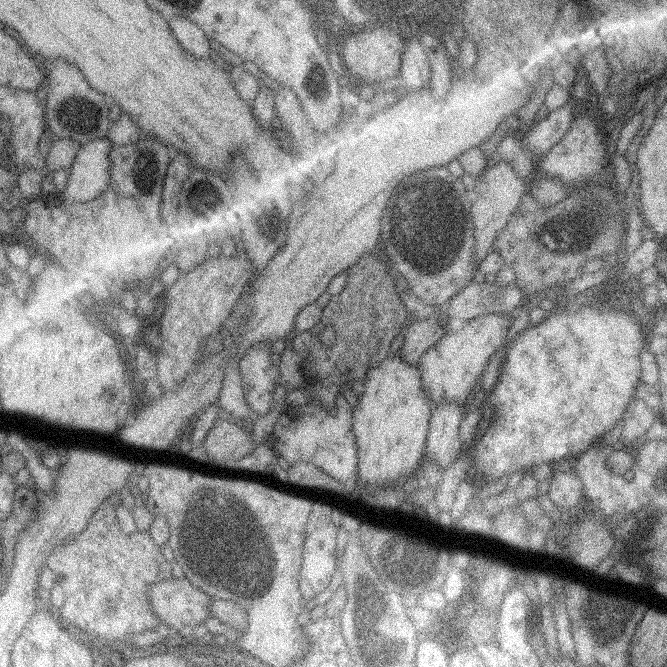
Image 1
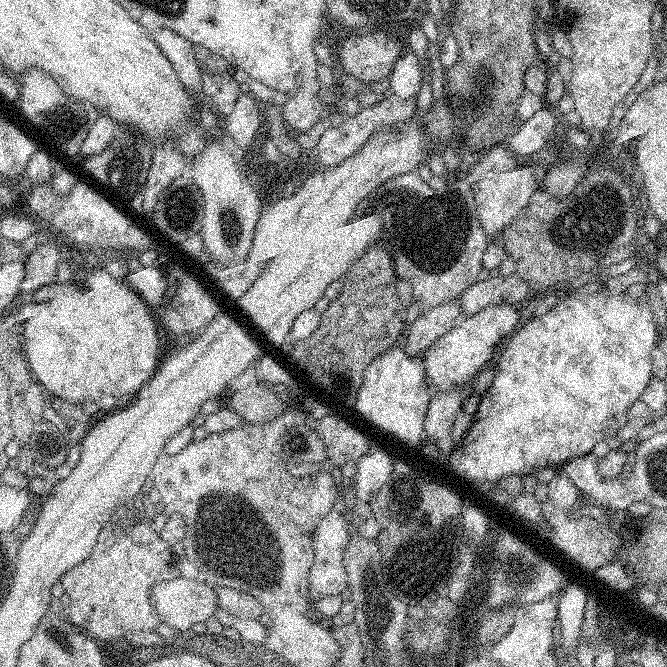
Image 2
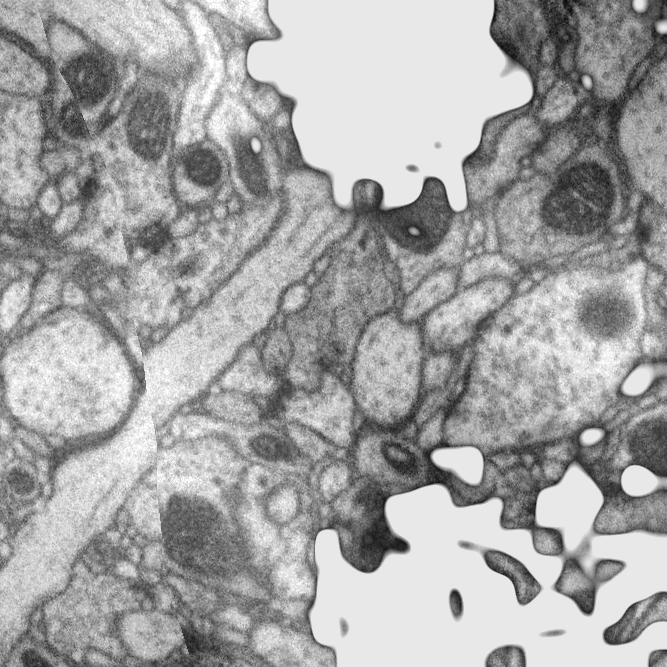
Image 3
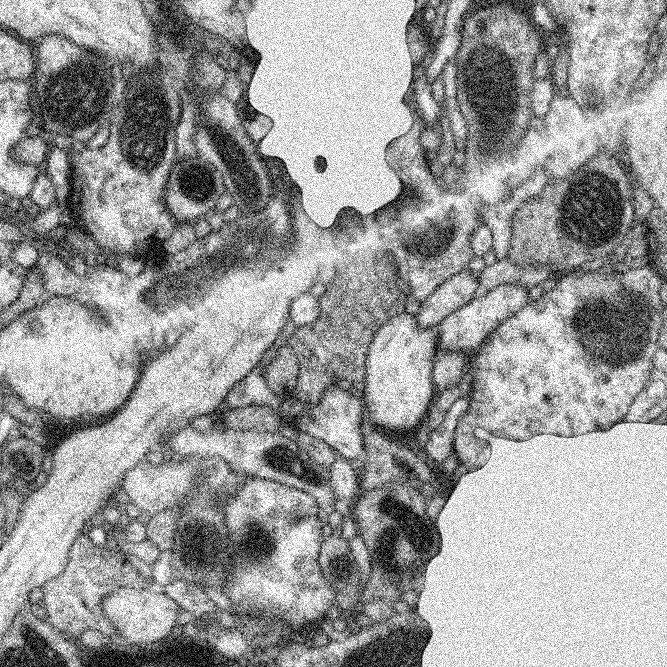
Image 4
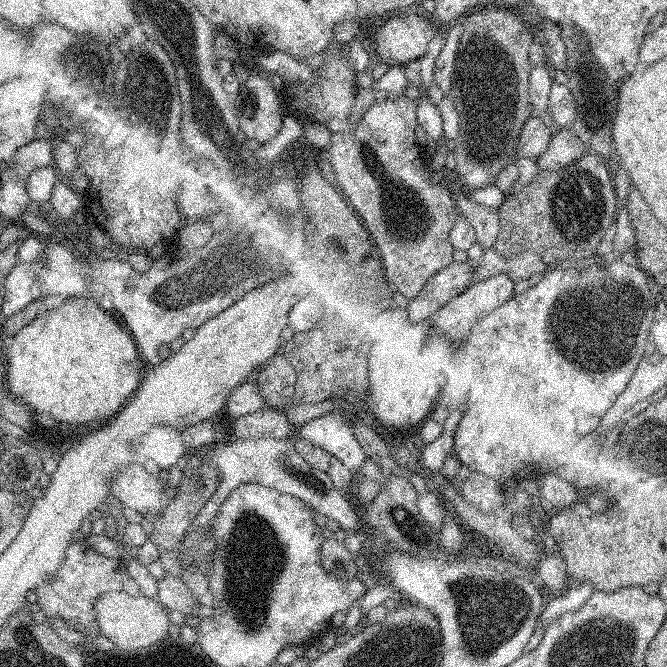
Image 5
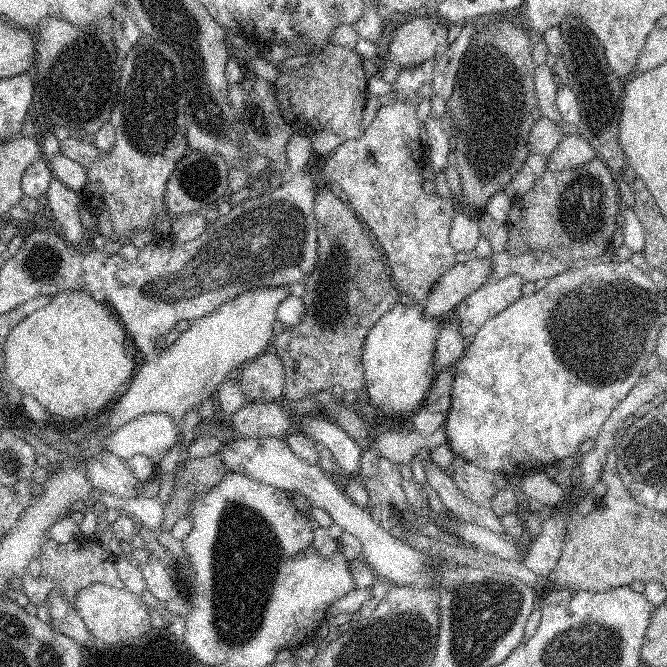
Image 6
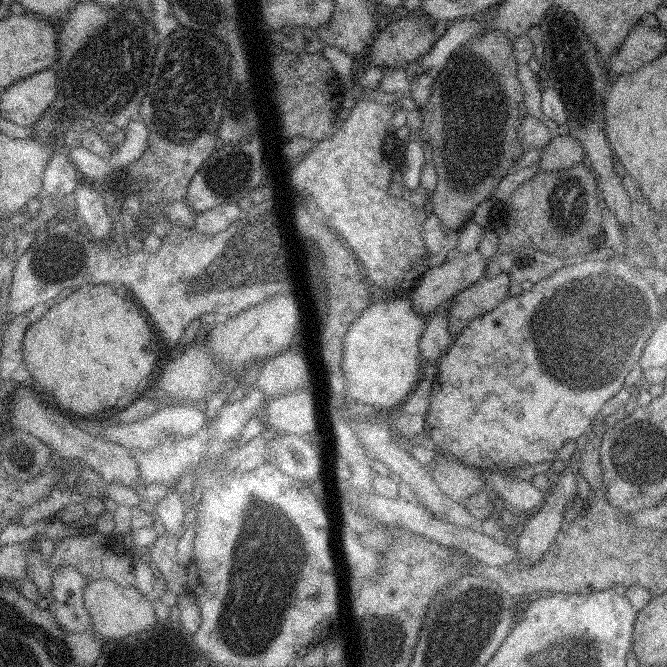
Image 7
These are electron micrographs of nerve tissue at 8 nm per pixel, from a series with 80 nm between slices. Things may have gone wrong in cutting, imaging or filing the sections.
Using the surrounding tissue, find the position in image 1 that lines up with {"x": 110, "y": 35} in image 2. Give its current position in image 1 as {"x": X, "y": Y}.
{"x": 129, "y": 24}

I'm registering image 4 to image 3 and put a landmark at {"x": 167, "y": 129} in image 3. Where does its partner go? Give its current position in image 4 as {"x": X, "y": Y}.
{"x": 164, "y": 148}

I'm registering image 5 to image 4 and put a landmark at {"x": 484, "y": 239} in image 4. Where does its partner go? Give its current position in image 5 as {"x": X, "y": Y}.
{"x": 470, "y": 237}

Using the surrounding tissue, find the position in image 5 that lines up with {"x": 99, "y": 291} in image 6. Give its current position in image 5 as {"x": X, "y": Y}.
{"x": 106, "y": 296}

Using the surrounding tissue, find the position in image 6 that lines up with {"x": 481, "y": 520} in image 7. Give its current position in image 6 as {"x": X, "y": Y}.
{"x": 498, "y": 517}

